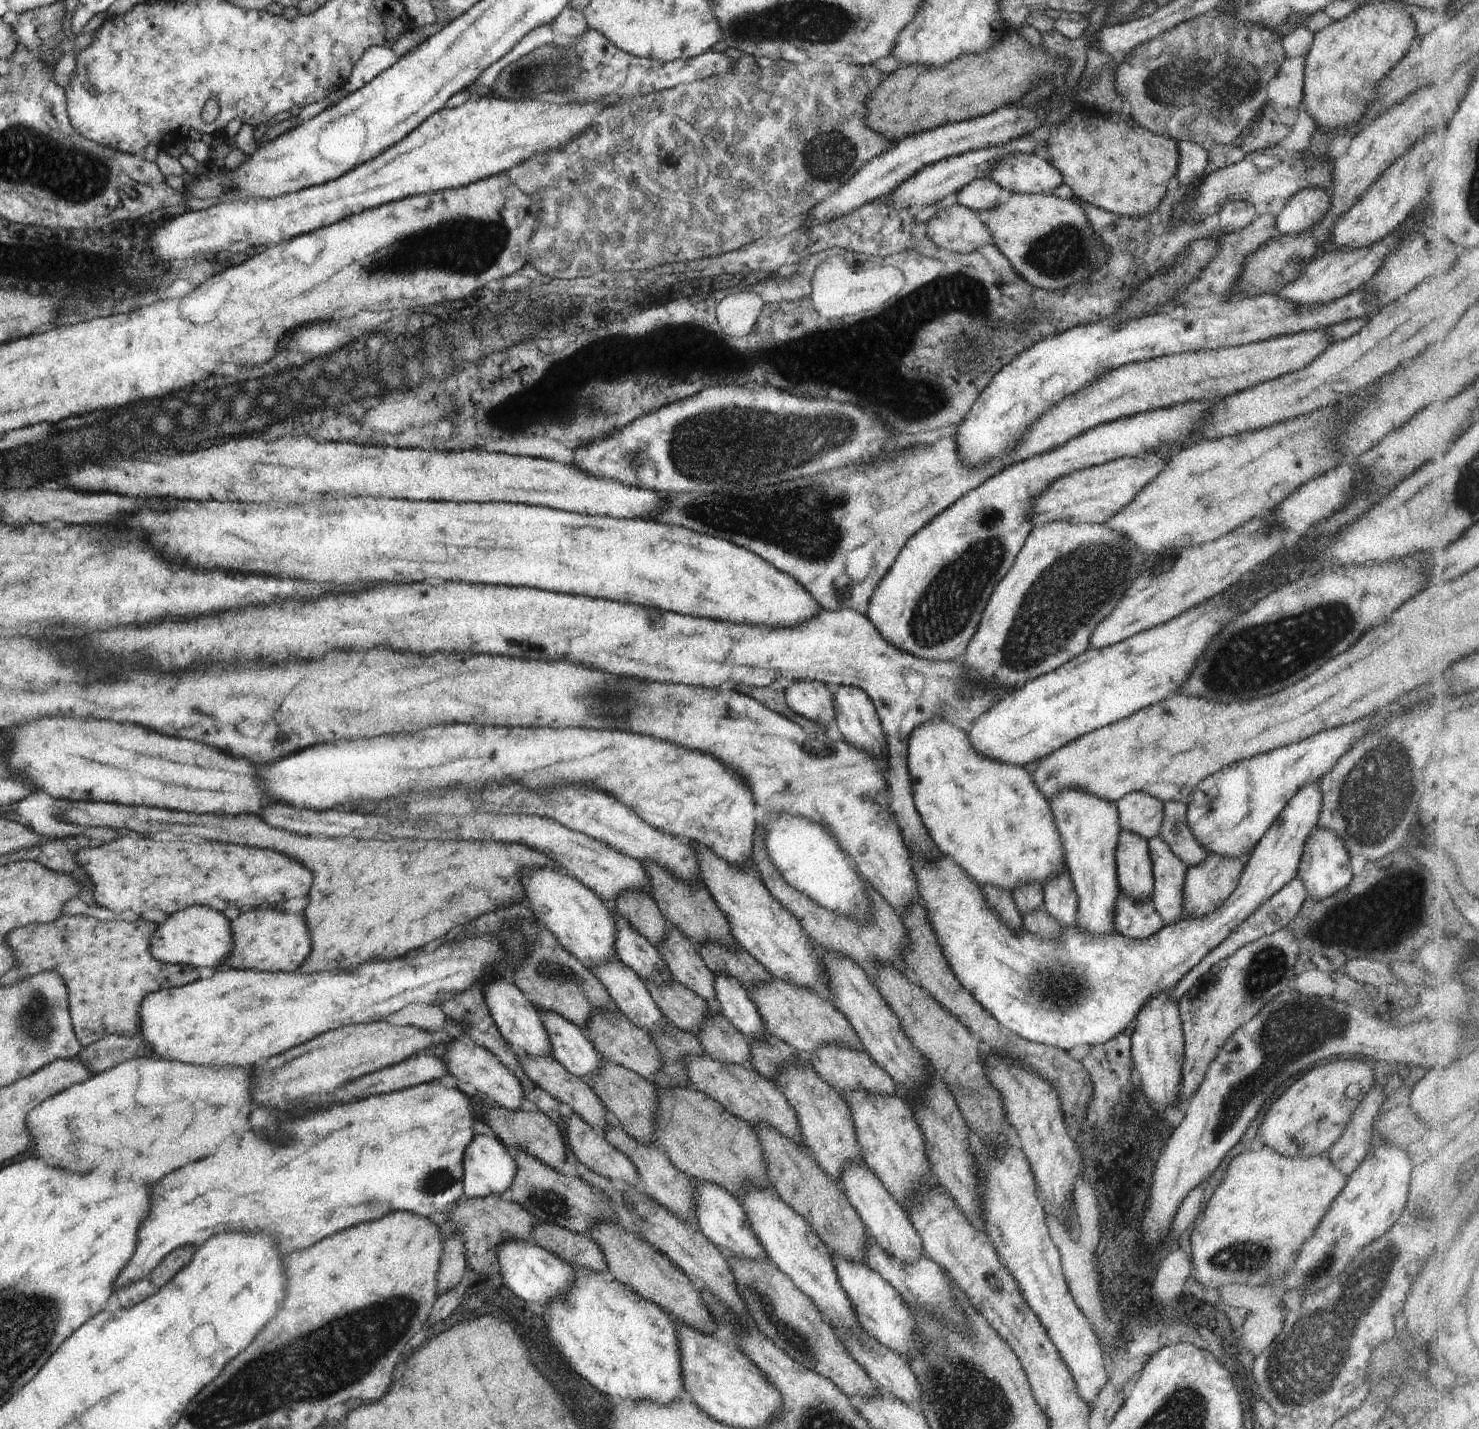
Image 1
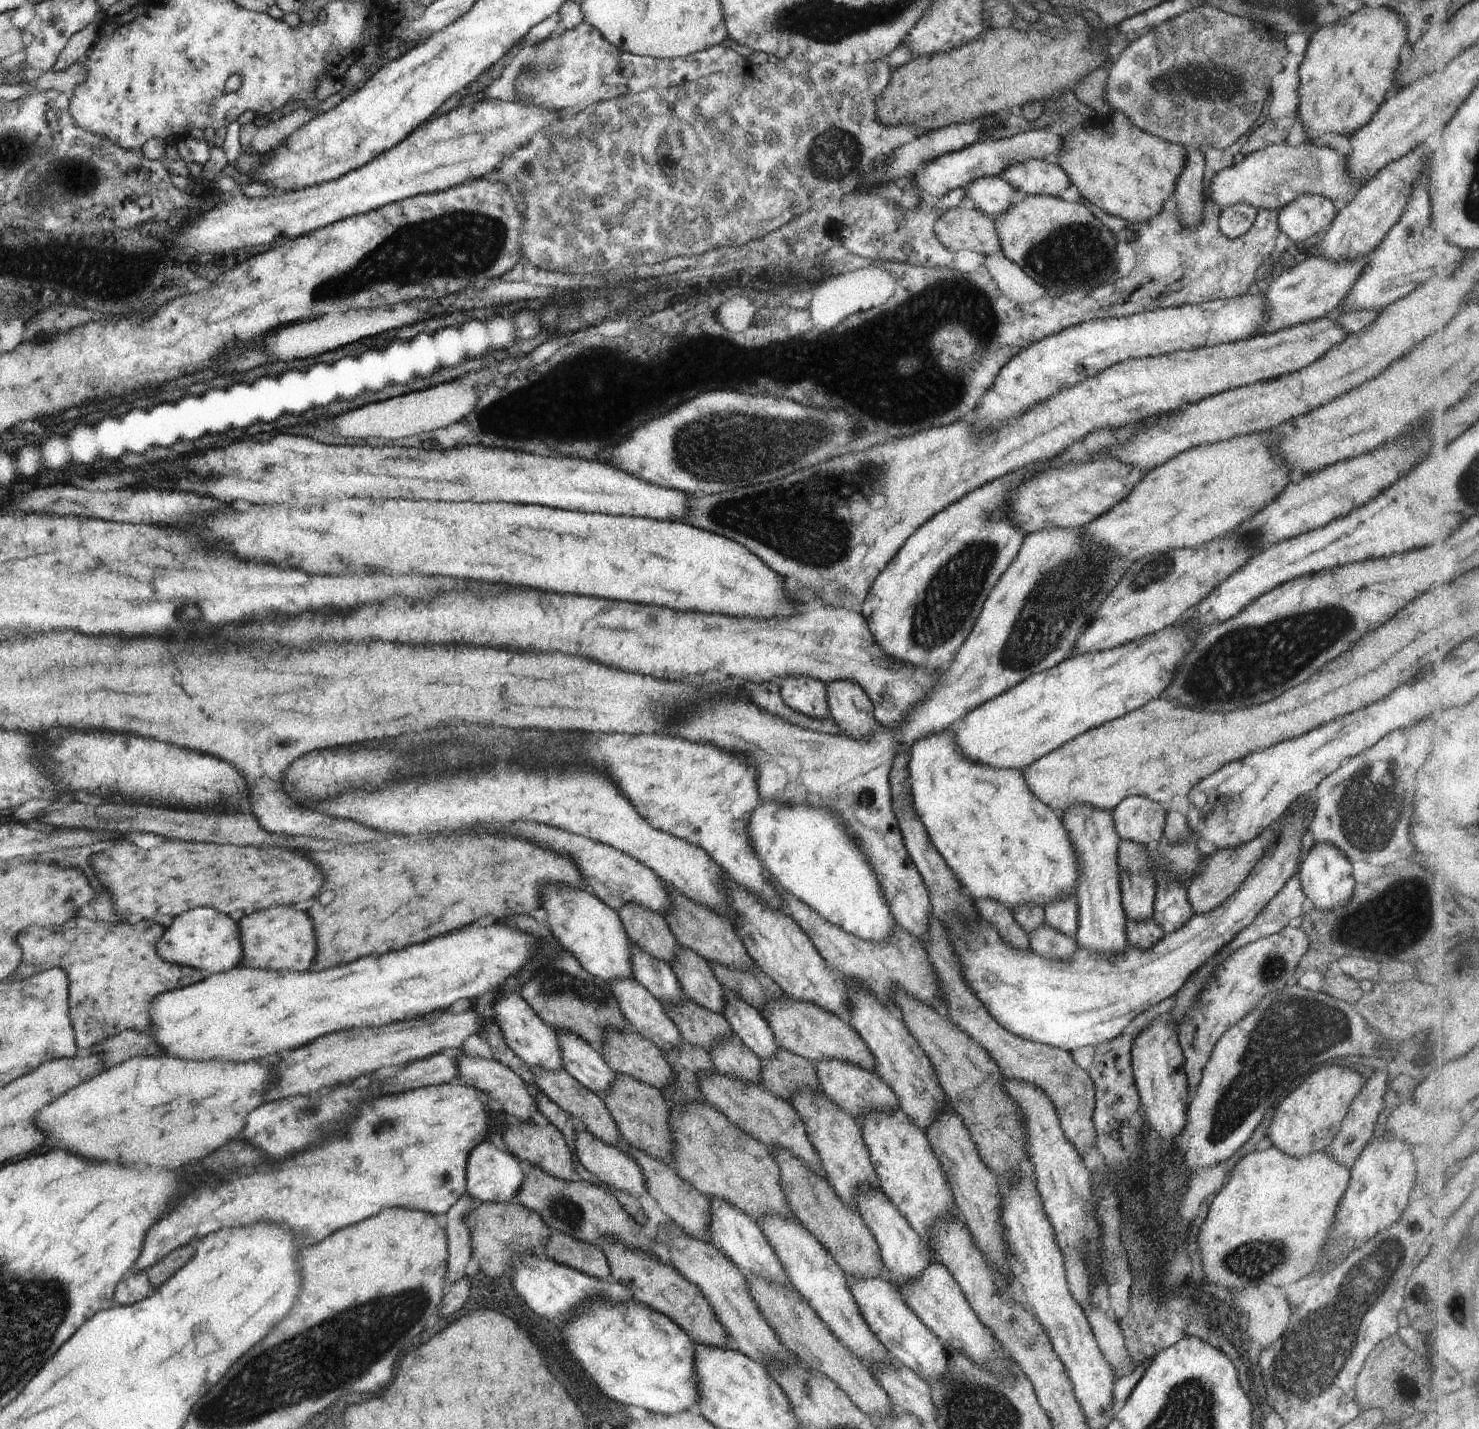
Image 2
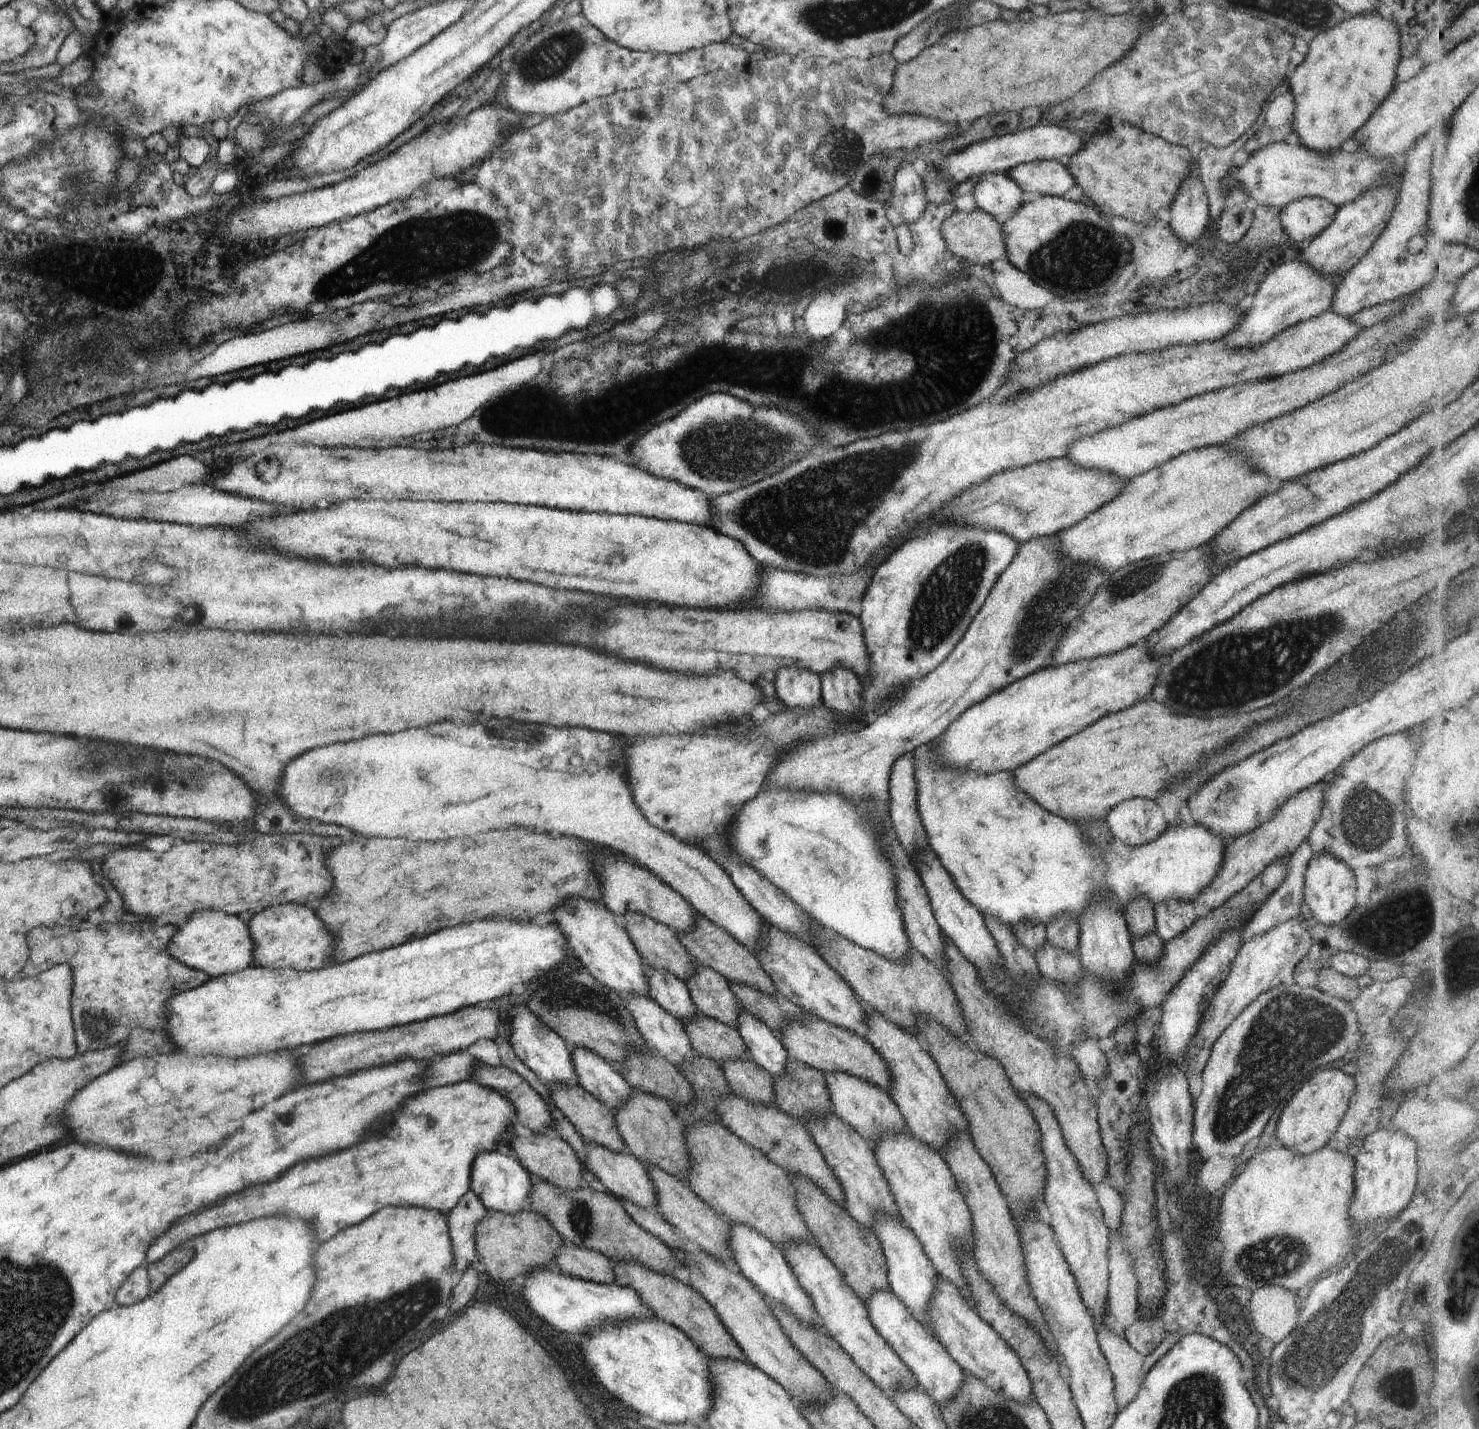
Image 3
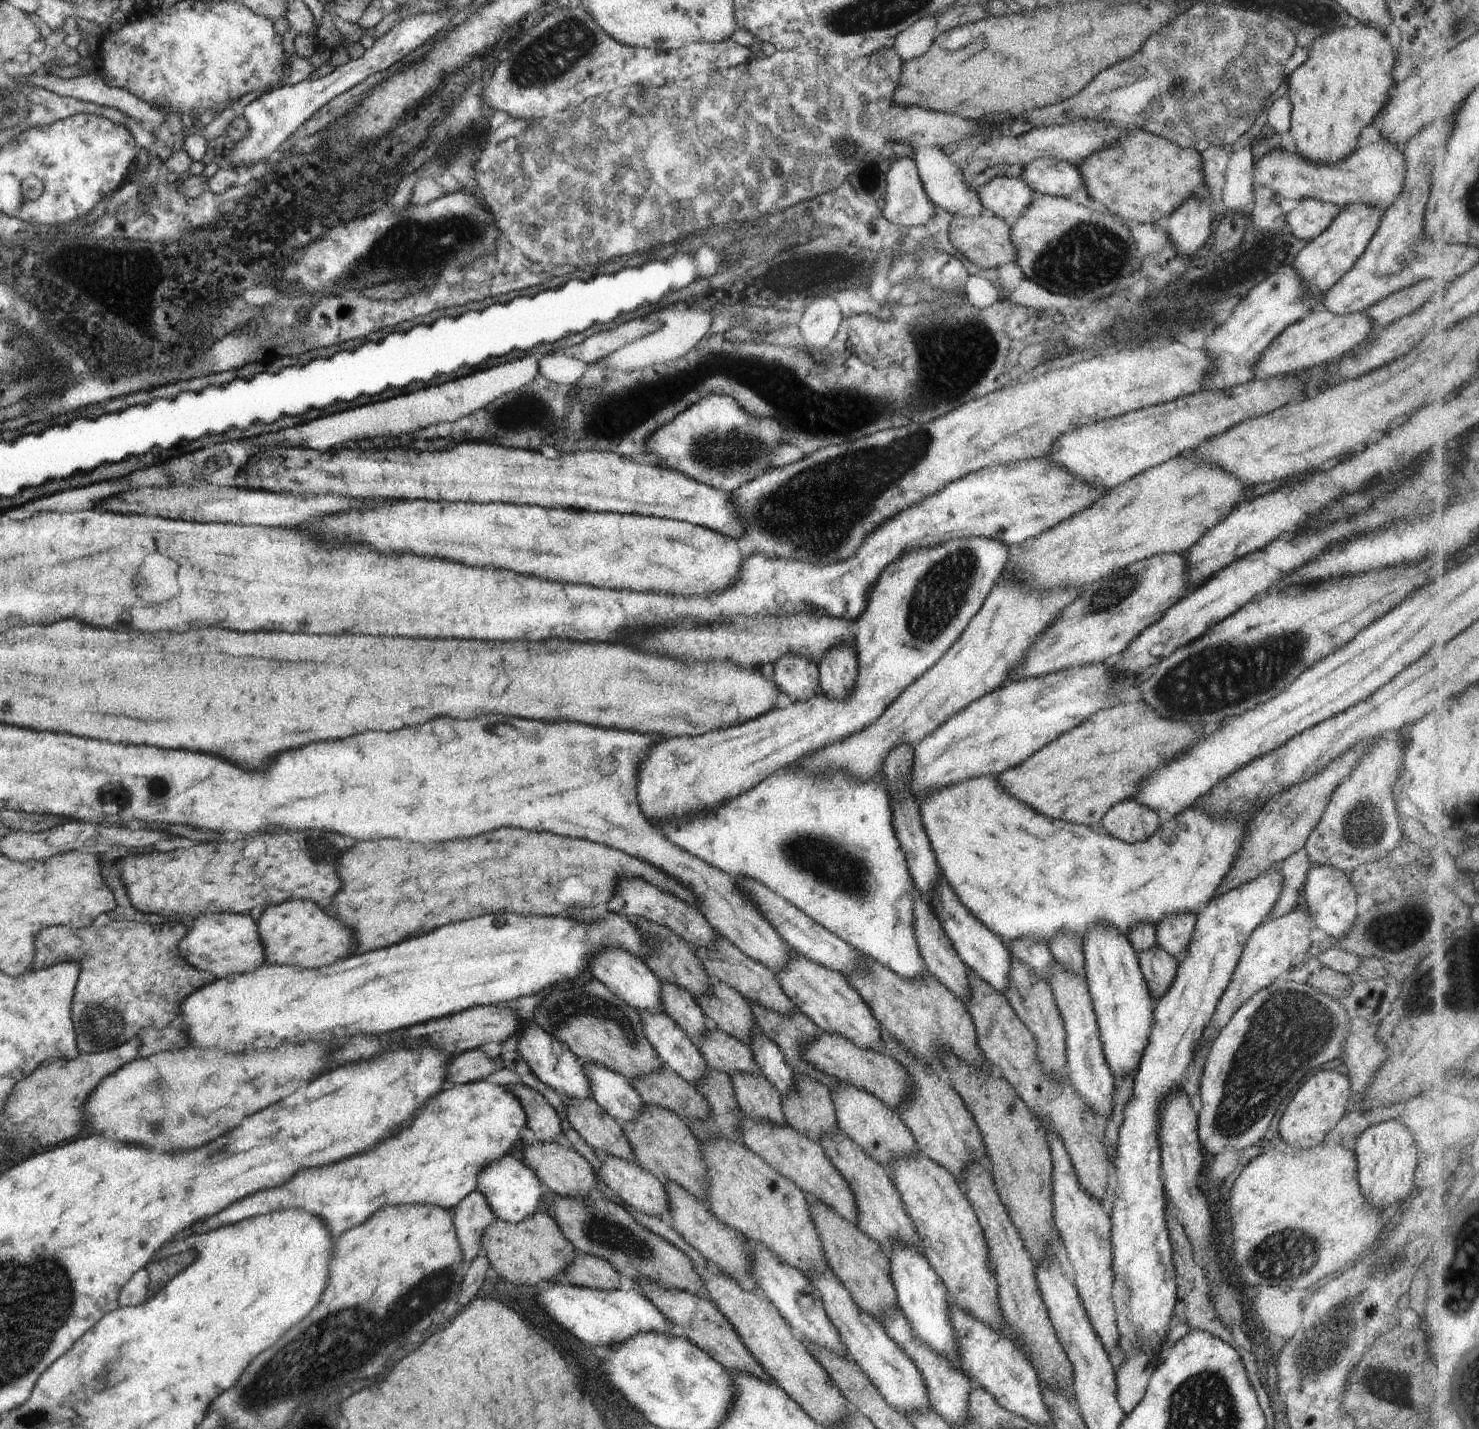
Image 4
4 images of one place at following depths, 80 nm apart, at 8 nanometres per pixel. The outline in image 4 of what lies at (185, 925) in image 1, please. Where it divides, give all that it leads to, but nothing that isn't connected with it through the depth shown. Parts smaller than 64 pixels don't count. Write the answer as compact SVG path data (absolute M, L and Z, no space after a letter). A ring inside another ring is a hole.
M204 914L194 920L192 930L178 942L178 954L193 967L213 974L216 979L230 973L242 974L265 963L256 923L242 914Z

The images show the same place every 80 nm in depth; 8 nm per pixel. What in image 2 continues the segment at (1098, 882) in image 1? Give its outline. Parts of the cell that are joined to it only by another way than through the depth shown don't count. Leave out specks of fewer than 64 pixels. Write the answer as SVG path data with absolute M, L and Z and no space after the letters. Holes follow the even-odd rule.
M1076 803L1059 815L1071 840L1079 866L1075 886L1078 923L1075 942L1094 953L1123 953L1128 942L1117 863L1117 846L1121 838L1116 832L1113 810L1102 810L1089 804Z

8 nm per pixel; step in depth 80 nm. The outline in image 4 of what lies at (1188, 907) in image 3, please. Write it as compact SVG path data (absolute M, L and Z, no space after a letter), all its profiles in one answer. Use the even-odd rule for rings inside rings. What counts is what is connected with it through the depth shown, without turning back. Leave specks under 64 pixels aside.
M1178 913L1164 917L1156 926L1157 944L1178 959L1192 940L1197 916L1194 913Z

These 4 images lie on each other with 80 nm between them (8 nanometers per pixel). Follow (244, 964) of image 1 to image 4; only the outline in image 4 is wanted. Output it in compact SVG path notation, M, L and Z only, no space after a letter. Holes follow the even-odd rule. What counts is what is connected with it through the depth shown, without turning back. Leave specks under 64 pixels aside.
M294 900L264 910L264 914L255 923L267 965L319 969L350 956L348 954L352 946L350 930L344 928L342 922L326 916L322 912L322 906L324 904Z

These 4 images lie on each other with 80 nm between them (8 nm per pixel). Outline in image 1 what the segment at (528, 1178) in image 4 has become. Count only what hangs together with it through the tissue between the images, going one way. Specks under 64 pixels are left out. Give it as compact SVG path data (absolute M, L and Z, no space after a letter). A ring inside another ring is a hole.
M475 1133L474 1138L463 1150L462 1189L464 1197L484 1198L489 1194L502 1194L513 1184L516 1172L516 1163L506 1146L497 1137Z

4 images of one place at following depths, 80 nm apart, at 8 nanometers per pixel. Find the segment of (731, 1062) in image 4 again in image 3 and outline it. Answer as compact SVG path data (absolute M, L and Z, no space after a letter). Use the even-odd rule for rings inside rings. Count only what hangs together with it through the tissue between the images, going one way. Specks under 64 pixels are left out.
M702 1015L688 1017L683 1024L692 1048L720 1066L726 1059L748 1056L740 1033L715 1018Z

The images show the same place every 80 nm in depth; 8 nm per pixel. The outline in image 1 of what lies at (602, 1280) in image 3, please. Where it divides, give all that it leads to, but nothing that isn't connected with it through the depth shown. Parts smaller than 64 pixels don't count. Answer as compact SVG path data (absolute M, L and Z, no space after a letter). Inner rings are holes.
M538 1220L531 1230L531 1241L571 1265L588 1267L597 1273L603 1273L607 1270L606 1259L604 1258L603 1252L596 1244L596 1241L592 1240L588 1234L578 1234L567 1228L558 1226L558 1224Z

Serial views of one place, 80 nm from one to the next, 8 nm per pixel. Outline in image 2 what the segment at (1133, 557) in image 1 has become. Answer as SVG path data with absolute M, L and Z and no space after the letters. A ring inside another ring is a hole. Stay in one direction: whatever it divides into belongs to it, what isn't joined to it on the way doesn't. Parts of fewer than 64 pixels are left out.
M1054 527L1026 535L1014 562L990 591L975 625L957 650L953 661L944 672L940 672L933 690L929 691L907 715L905 722L896 729L878 726L872 734L863 739L850 738L844 733L820 733L775 717L746 698L740 700L726 697L702 702L700 706L686 710L684 720L678 720L672 726L668 725L662 735L688 739L693 743L710 743L723 751L744 756L755 766L760 803L778 801L790 805L823 807L839 815L878 879L895 922L903 926L921 944L927 939L927 916L931 912L931 900L923 878L906 850L904 837L893 811L889 774L895 754L900 751L908 752L915 740L949 729L950 724L983 702L1001 695L1025 678L1058 666L1072 657L1077 637L1093 620L1093 615L1116 588L1130 564L1132 562L1124 557L1117 557L1112 549L1105 549L1088 537L1085 538L1078 527Z

